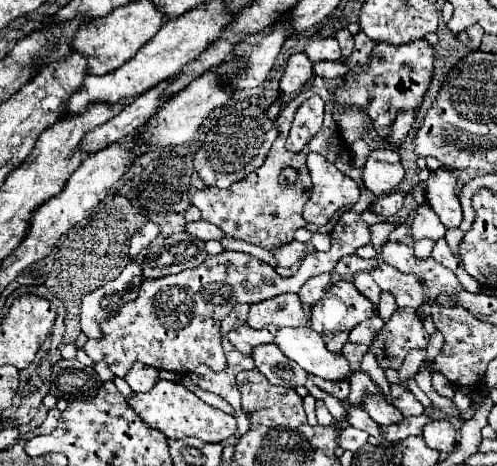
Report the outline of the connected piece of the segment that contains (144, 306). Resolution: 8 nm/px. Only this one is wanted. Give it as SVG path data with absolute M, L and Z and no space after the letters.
M347 210L331 232L331 248L327 252L307 254L299 272L289 278L281 278L269 264L243 252L223 252L209 256L197 268L157 280L147 278L141 284L137 300L125 304L119 316L101 322L103 338L89 338L83 350L93 362L105 362L109 370L121 378L133 362L153 366L155 370L171 370L175 374L189 374L199 364L223 370L227 362L221 348L219 326L235 304L255 304L285 292L299 292L311 276L333 272L341 256L355 254L355 250L369 244L369 240L369 224L365 224L357 212Z

